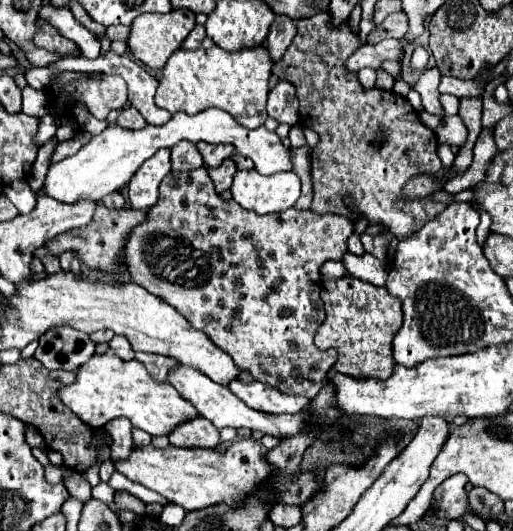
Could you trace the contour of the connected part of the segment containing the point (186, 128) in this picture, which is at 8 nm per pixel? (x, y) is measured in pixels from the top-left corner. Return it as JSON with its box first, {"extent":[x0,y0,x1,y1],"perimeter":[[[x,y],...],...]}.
{"extent":[44,109,292,203],"perimeter":[[[206,109],[198,115],[176,113],[162,127],[148,125],[140,131],[120,129],[118,125],[110,125],[104,133],[92,137],[76,155],[50,165],[48,175],[44,179],[44,195],[60,201],[60,203],[78,203],[78,201],[100,201],[104,195],[114,193],[128,185],[130,177],[138,171],[138,167],[150,159],[162,147],[174,147],[178,141],[188,139],[190,143],[206,141],[206,143],[230,143],[236,151],[254,161],[258,173],[276,173],[276,171],[292,171],[290,149],[282,145],[280,137],[274,131],[264,127],[246,129],[242,127],[230,113],[222,109]]]}

